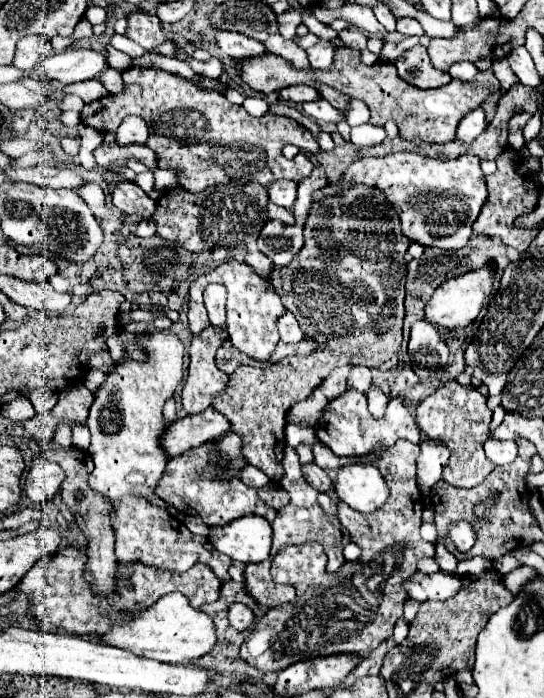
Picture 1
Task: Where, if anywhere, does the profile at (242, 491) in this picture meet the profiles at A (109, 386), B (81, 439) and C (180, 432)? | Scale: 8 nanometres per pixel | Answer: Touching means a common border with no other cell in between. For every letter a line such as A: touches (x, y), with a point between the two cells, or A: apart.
A: touches (157, 483)
B: apart
C: touches (200, 444)

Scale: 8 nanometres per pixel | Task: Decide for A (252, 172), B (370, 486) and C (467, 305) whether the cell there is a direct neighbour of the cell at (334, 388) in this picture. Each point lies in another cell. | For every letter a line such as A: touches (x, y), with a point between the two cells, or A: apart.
A: apart
B: apart
C: apart

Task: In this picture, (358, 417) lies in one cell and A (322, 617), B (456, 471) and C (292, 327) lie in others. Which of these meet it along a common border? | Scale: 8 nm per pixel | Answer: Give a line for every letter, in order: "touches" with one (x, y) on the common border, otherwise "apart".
A: touches (404, 439)
B: touches (416, 422)
C: apart

